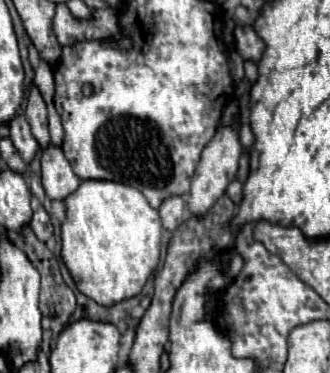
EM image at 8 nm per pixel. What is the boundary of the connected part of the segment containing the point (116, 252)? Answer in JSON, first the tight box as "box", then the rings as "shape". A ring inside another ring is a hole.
{"box":[62,180,162,306],"shape":[[[82,180],[78,190],[72,192],[64,202],[66,222],[62,224],[62,260],[76,288],[102,306],[110,306],[138,296],[160,260],[162,224],[158,212],[146,202],[142,192],[120,182]]]}

